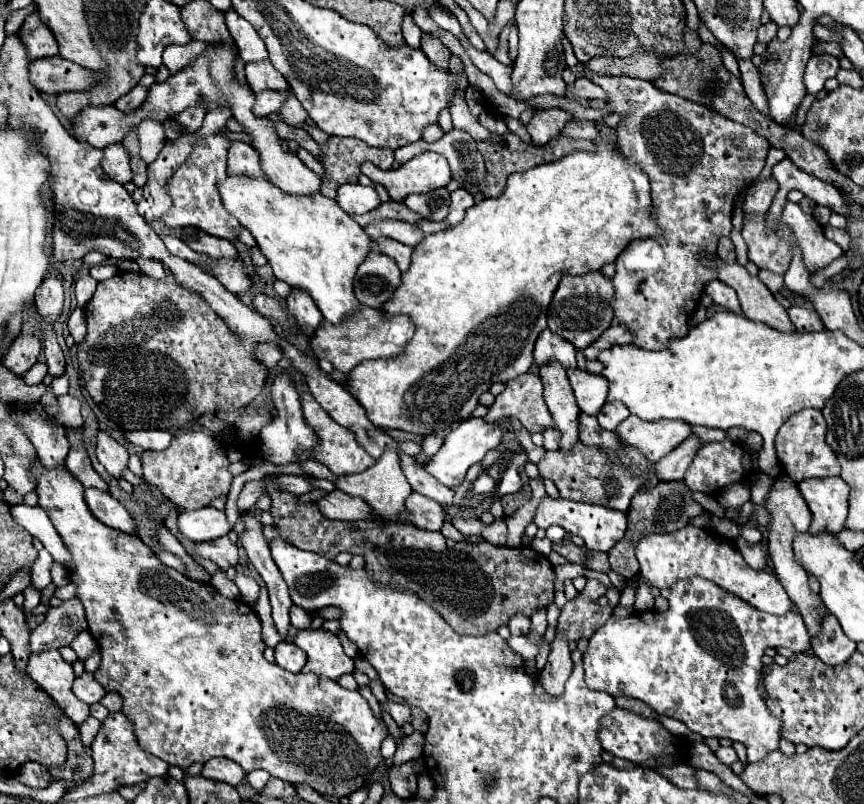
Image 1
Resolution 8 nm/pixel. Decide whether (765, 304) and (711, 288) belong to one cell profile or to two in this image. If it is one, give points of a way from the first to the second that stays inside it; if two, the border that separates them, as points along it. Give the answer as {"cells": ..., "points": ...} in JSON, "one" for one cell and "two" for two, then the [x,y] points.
{"cells":"two","points":[[718,279],[722,280],[725,284],[731,286],[731,288],[733,288],[733,290],[737,292],[737,296],[742,308],[742,315]]}

